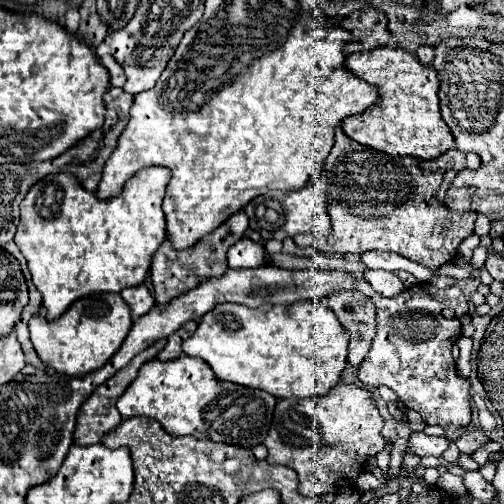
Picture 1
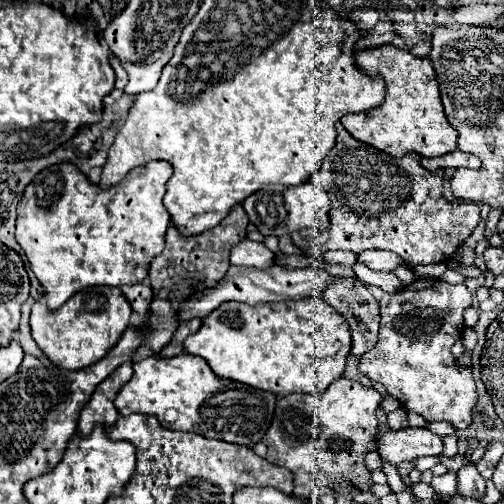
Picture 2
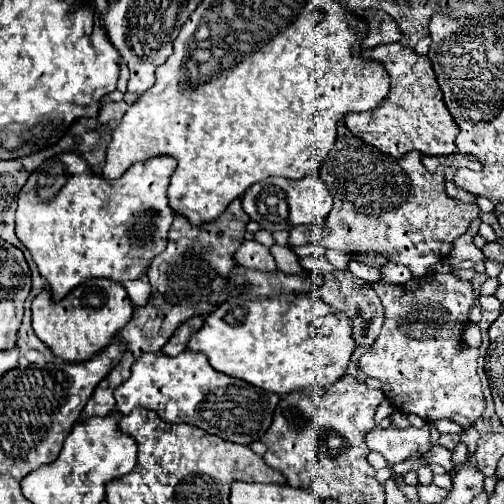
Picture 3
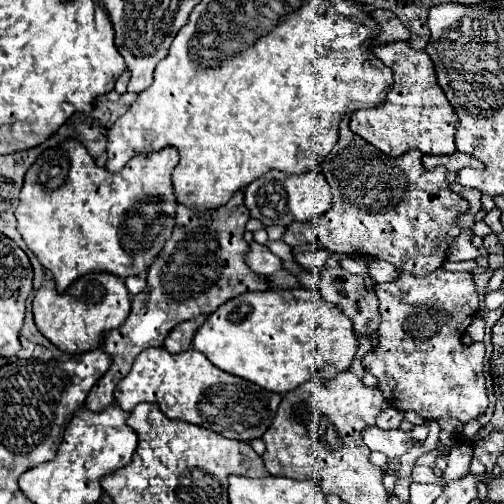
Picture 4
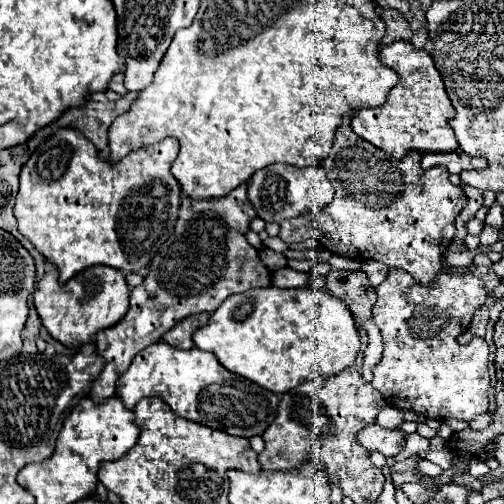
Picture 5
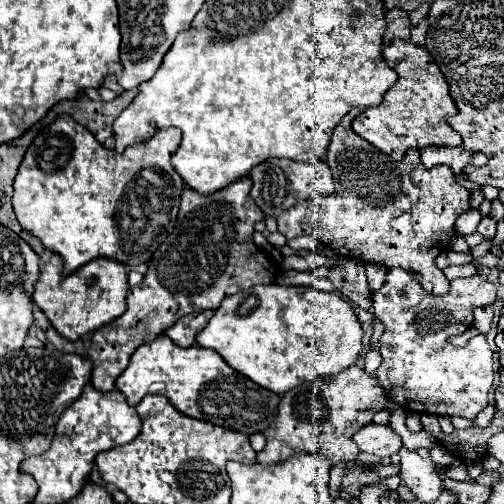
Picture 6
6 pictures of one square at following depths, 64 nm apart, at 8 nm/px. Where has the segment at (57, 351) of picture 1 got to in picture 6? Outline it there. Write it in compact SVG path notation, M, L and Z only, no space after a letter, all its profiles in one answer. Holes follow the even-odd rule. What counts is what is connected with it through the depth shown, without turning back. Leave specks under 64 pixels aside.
M52 252L50 260L42 266L40 278L34 286L34 302L44 310L52 326L66 338L78 340L82 334L96 330L116 316L120 316L126 308L126 268L118 260L112 258L96 258L78 268L72 274L64 274L62 258Z

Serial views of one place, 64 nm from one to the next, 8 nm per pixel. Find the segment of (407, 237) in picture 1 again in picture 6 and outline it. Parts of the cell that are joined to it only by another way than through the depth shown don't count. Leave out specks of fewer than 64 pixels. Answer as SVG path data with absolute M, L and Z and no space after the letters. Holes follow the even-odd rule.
M352 108L332 132L326 150L326 162L332 168L336 190L328 196L300 200L292 210L278 216L278 230L286 238L302 234L318 238L328 248L362 260L364 264L384 264L386 268L404 268L420 272L424 290L440 296L448 292L448 278L434 260L454 238L454 222L460 212L470 208L470 190L460 186L454 172L444 164L426 170L420 162L420 150L412 148L402 160L392 160L352 130L352 120L364 108Z

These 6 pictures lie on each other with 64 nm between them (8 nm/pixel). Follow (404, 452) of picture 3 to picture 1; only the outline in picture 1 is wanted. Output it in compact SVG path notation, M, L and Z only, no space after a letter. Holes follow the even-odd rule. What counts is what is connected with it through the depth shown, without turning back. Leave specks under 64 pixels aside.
M412 432L408 436L408 454L416 456L442 456L442 452L448 448L448 438L428 436L426 432Z

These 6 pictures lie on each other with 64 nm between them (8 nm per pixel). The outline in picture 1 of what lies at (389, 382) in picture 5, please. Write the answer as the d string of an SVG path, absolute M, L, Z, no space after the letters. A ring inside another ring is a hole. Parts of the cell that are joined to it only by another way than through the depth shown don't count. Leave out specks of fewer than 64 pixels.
M354 278L352 286L360 288L366 296L372 296L378 312L376 340L358 368L360 380L368 386L388 386L406 408L416 410L426 424L440 424L450 432L464 430L472 416L470 382L458 374L450 354L462 334L460 318L470 306L464 292L458 286L440 290L430 282L418 282L402 290L398 296L386 298L366 280Z

